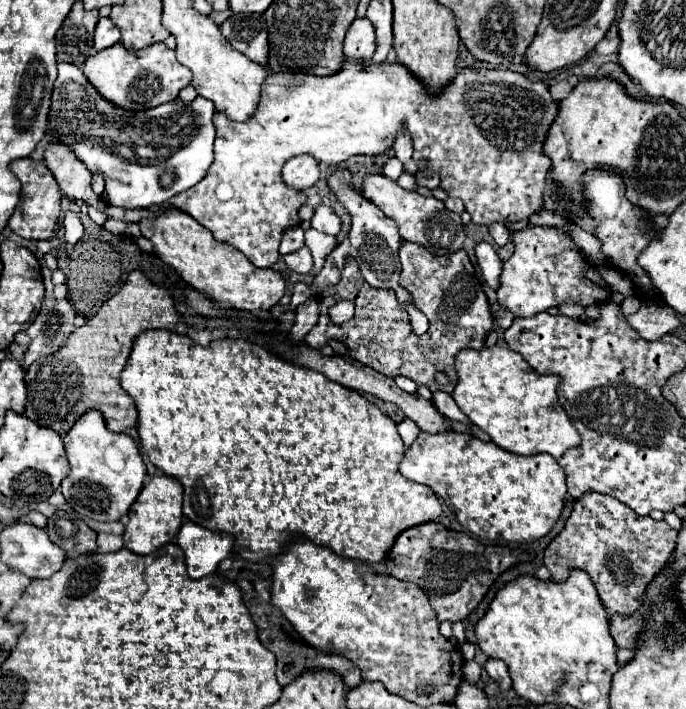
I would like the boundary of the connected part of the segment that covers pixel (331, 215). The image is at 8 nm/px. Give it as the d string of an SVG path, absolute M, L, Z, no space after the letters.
M318 206L312 218L312 228L316 228L318 232L324 234L332 234L336 236L340 232L340 218L336 216L336 212L330 206Z

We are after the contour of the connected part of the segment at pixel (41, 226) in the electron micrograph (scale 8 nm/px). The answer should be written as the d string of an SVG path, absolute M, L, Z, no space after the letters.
M20 158L10 164L16 178L22 182L22 196L14 210L14 214L8 220L8 226L12 232L16 232L22 238L28 240L50 240L56 234L58 218L60 218L60 200L62 192L52 176L52 172L46 168L44 162L32 160L32 158Z

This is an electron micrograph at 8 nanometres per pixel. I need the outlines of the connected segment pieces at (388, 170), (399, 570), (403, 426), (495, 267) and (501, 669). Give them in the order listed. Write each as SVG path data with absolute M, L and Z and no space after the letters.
M390 156L388 158L388 162L384 164L384 170L382 170L388 178L392 178L392 180L398 180L400 178L400 174L402 174L402 162L398 160L398 158L394 158L394 156Z
M426 522L404 530L396 538L386 558L386 566L392 576L396 576L398 580L408 580L418 584L430 596L430 602L438 612L440 622L444 620L458 622L468 618L482 602L482 598L496 582L496 578L514 564L518 564L520 560L532 562L534 552L522 550L522 554L518 556L510 548L506 548L504 552L502 546L482 544L480 540L470 538L462 532L452 532L438 522Z
M406 418L404 422L400 422L400 424L398 424L398 432L400 432L400 438L404 440L404 446L406 446L406 448L410 448L410 446L412 446L412 442L418 438L420 428L418 428L410 418Z
M480 242L476 246L476 262L482 270L482 278L484 282L492 288L498 290L500 288L500 274L502 274L502 260L498 258L498 252L494 246Z
M488 660L486 672L488 672L488 676L490 676L502 690L512 688L512 680L510 680L510 674L508 674L508 666L506 666L502 660Z

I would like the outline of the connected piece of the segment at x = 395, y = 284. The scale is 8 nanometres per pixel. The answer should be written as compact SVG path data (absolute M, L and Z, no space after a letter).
M336 170L336 172L330 174L328 184L334 190L334 194L338 196L338 202L350 212L350 216L352 216L352 230L350 230L348 238L342 244L338 244L336 250L332 250L328 254L322 272L312 282L312 292L318 294L324 288L334 286L340 280L344 258L352 256L352 258L356 258L360 262L360 272L362 272L362 276L366 278L366 282L370 286L376 286L376 288L392 288L396 292L400 305L408 312L409 316L418 316L409 317L409 320L413 333L421 335L428 330L429 320L412 304L412 297L408 291L399 285L401 268L400 262L398 262L398 248L400 248L400 244L404 240L398 234L398 226L394 224L394 220L386 218L382 214L382 210L378 210L378 206L374 206L372 202L364 200L358 192L354 192L354 188L350 184L350 178L352 178L352 174L348 170Z

